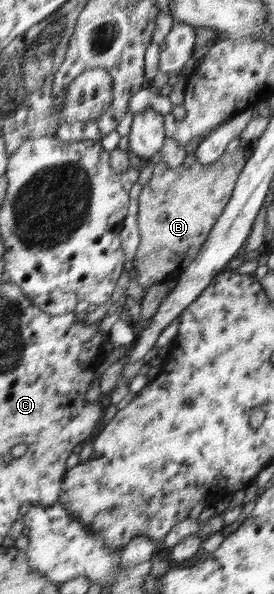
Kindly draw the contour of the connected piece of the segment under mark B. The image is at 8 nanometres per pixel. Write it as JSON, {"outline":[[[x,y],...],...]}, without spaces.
{"outline":[[[234,145],[225,152],[214,164],[200,164],[195,161],[192,165],[183,165],[178,168],[168,168],[162,160],[151,167],[150,181],[142,187],[139,198],[138,224],[140,242],[133,258],[133,276],[140,286],[145,289],[152,284],[158,284],[166,278],[174,278],[188,267],[199,254],[200,246],[204,244],[208,232],[214,230],[219,216],[226,210],[235,190],[235,184],[246,166],[248,154],[246,148]]]}

